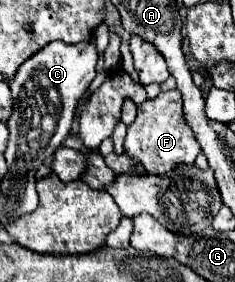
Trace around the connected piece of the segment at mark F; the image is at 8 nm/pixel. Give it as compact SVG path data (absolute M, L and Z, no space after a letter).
M177 89L161 91L155 99L147 99L137 107L137 119L127 129L125 153L143 163L143 167L149 173L163 175L175 165L193 165L195 157L201 153L201 147L197 145L193 131L189 129L189 125L185 125L181 107L181 91Z

